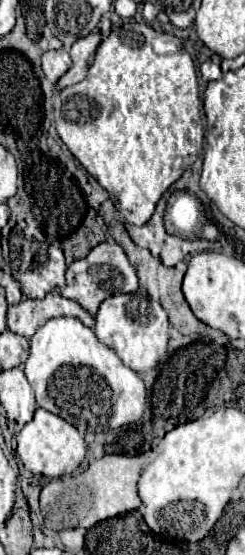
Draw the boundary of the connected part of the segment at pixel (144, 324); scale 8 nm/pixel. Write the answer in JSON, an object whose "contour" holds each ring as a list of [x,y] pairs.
{"contour":[[[144,289],[128,295],[112,295],[102,301],[96,315],[96,337],[108,345],[124,365],[132,371],[142,373],[154,369],[166,355],[168,349],[168,315],[164,307],[154,301]]]}

